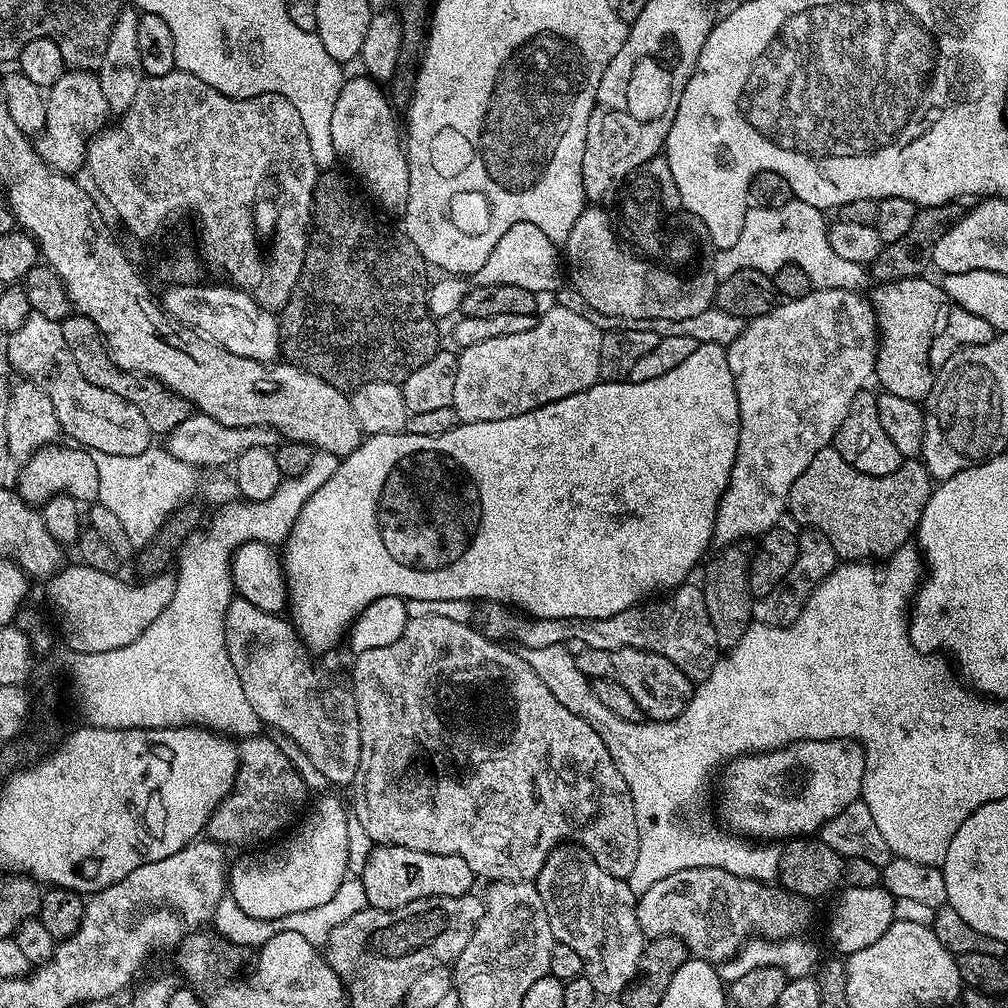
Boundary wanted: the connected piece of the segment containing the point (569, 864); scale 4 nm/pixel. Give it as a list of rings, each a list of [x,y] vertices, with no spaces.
[[[561,842],[546,858],[542,870],[535,878],[538,894],[542,894],[542,906],[546,906],[546,918],[550,918],[552,937],[557,942],[571,946],[582,958],[584,975],[594,982],[597,997],[616,998],[628,987],[638,970],[642,950],[646,943],[644,931],[638,926],[637,897],[630,890],[627,879],[619,880],[614,874],[606,874],[598,862],[575,842]]]

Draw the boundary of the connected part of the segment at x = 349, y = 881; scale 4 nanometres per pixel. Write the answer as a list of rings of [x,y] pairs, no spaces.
[[[346,878],[342,882],[342,886],[338,886],[338,891],[334,893],[334,898],[330,898],[330,902],[316,904],[310,910],[302,910],[298,914],[286,914],[277,920],[250,918],[250,914],[246,914],[243,903],[239,899],[222,899],[216,907],[214,928],[229,944],[239,946],[241,949],[243,949],[242,947],[252,948],[251,950],[259,949],[260,945],[265,944],[270,938],[274,938],[274,934],[282,934],[286,930],[294,930],[294,934],[302,934],[302,938],[306,938],[306,942],[324,946],[327,945],[334,926],[342,926],[342,922],[346,922],[346,918],[354,918],[354,914],[358,914],[366,907],[368,907],[368,899],[362,882],[359,878]]]

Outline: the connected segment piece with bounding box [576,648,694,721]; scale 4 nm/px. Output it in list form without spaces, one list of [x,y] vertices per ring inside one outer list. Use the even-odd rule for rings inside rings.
[[[589,648],[577,656],[576,661],[578,662],[578,670],[582,670],[582,674],[588,677],[589,681],[609,680],[610,682],[618,682],[618,686],[626,686],[626,690],[630,690],[630,698],[634,698],[634,702],[638,702],[641,713],[649,721],[678,718],[678,714],[682,714],[686,710],[694,691],[693,681],[688,680],[686,674],[682,674],[682,670],[678,670],[678,666],[674,666],[674,662],[670,662],[670,658],[666,658],[662,654],[643,652],[637,648],[619,648],[618,650]]]

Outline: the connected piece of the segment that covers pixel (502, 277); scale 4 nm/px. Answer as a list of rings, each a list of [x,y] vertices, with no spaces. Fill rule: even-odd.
[[[515,223],[499,238],[481,270],[472,273],[473,287],[490,285],[519,286],[537,296],[555,293],[564,280],[564,262],[559,247],[533,223]]]

